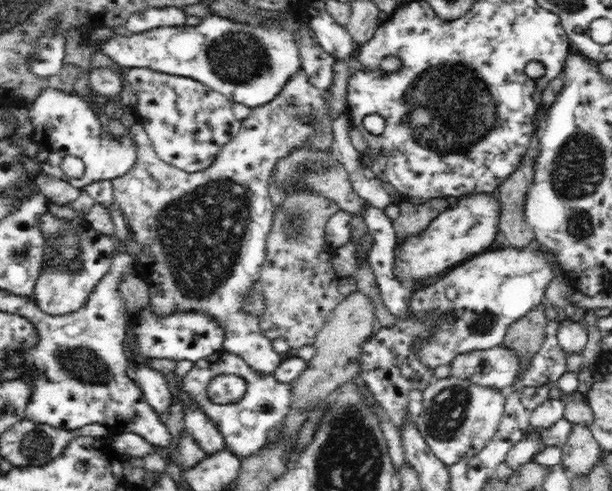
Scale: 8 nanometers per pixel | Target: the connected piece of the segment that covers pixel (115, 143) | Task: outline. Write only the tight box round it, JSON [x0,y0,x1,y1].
[28,89,136,189]

